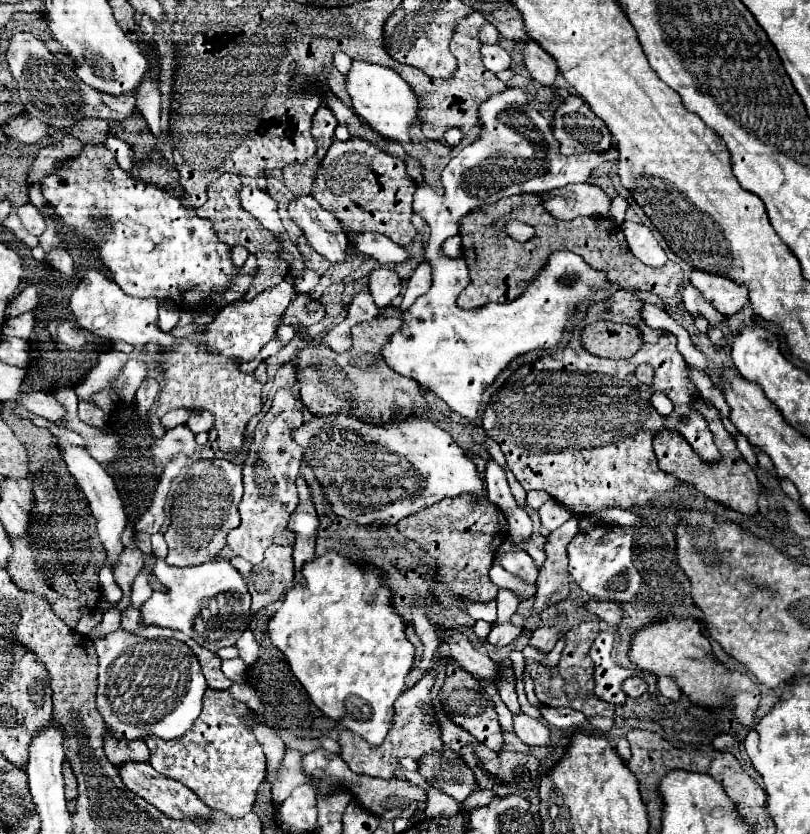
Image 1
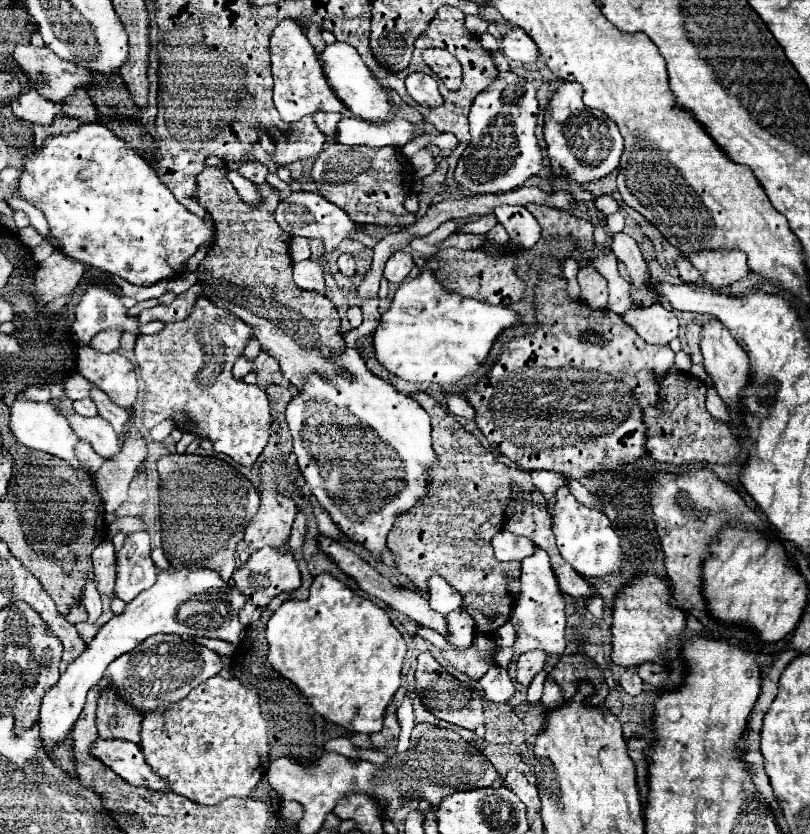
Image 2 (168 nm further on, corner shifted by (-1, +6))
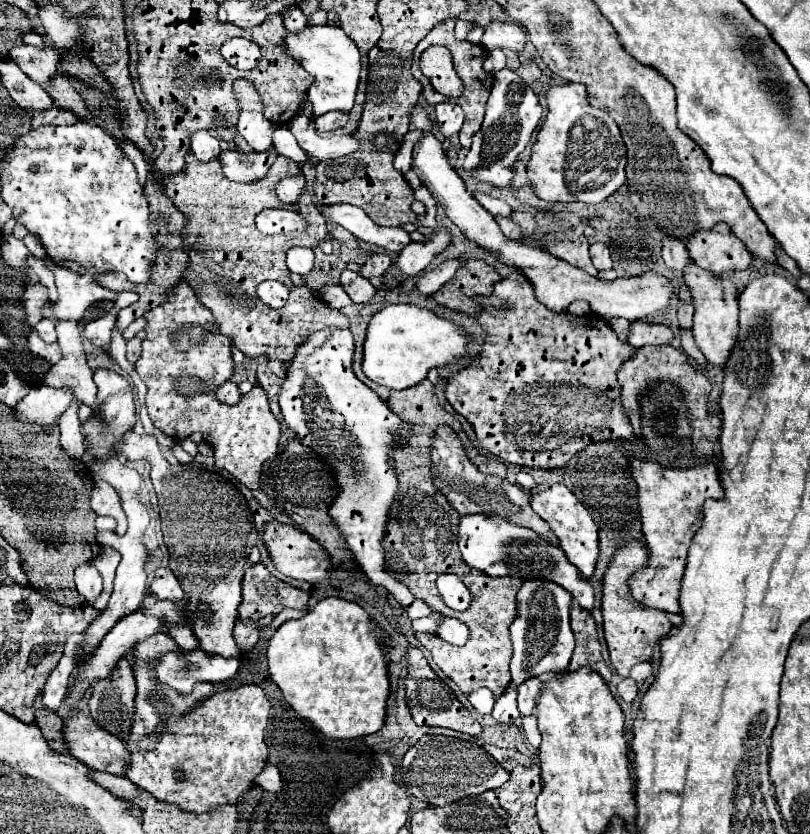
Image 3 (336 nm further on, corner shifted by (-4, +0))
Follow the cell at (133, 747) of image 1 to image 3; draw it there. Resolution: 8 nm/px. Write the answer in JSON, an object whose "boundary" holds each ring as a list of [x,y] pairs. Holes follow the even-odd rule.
{"boundary":[[[121,660],[109,678],[105,678],[103,682],[95,682],[95,686],[91,686],[91,698],[87,704],[95,724],[107,730],[109,734],[125,740],[131,734],[131,726],[135,722],[135,692],[137,686],[135,686],[133,670],[127,660]]]}

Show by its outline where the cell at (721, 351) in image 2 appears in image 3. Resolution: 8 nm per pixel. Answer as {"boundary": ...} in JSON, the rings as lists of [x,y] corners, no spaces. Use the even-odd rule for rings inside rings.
{"boundary":[[[691,262],[691,266],[687,266],[687,274],[683,274],[685,284],[691,290],[691,296],[695,300],[695,318],[693,318],[693,338],[699,346],[699,350],[703,352],[703,356],[707,358],[707,362],[713,368],[723,370],[727,366],[729,354],[737,342],[737,334],[739,334],[739,308],[737,308],[737,288],[735,284],[723,276],[713,276],[707,274],[705,270],[699,270],[699,266],[695,266]]]}

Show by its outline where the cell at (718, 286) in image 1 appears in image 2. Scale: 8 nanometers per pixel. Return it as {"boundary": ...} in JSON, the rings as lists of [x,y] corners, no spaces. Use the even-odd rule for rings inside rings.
{"boundary":[[[704,250],[690,254],[690,262],[700,270],[702,280],[710,288],[724,288],[748,274],[746,256],[740,250]]]}

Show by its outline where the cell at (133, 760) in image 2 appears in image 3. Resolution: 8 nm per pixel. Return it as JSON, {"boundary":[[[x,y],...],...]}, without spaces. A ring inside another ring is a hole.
{"boundary":[[[83,710],[71,712],[71,716],[65,720],[63,732],[65,732],[65,742],[77,760],[81,760],[83,764],[87,764],[93,770],[111,772],[115,776],[127,776],[129,750],[127,750],[125,742],[107,734],[107,730],[101,730],[99,726],[95,726],[95,722],[91,722],[91,718]]]}

